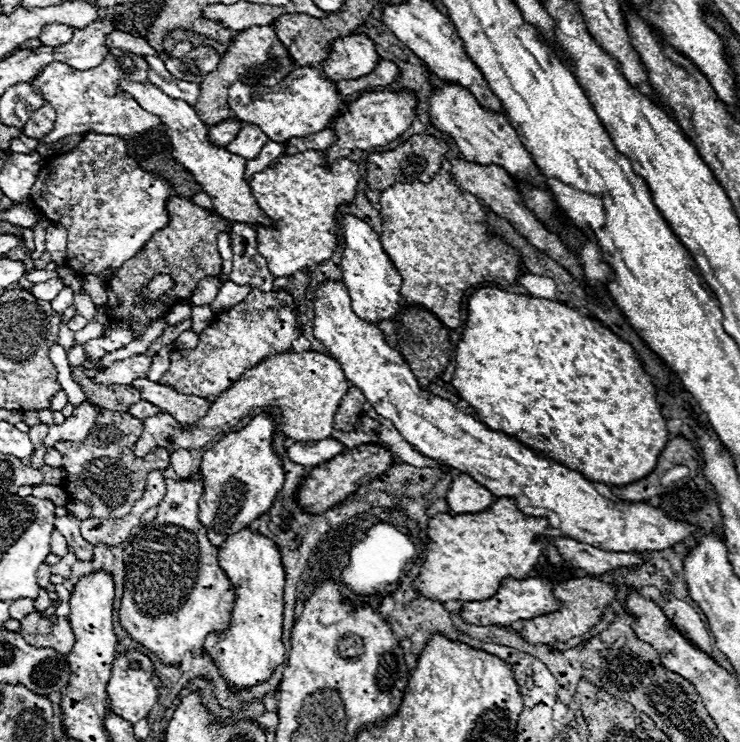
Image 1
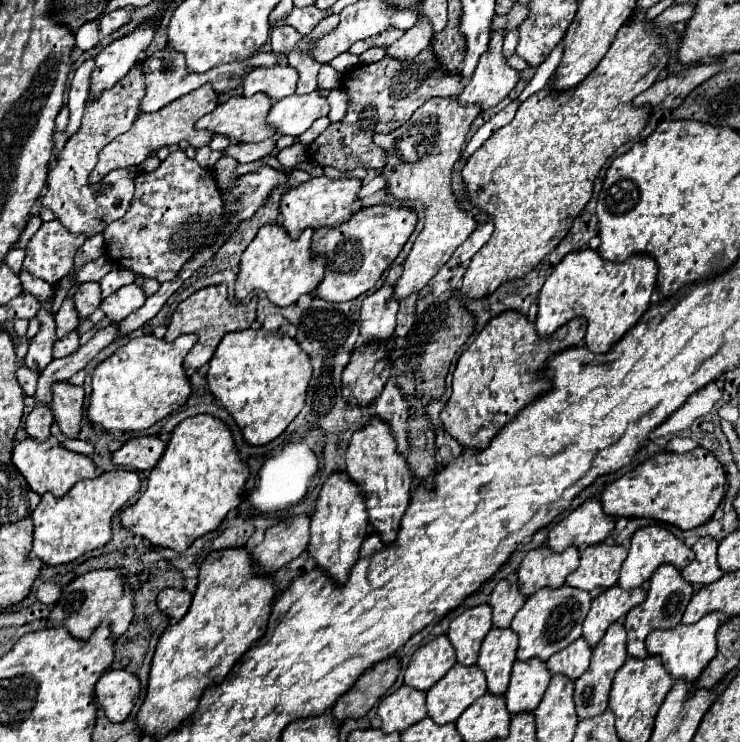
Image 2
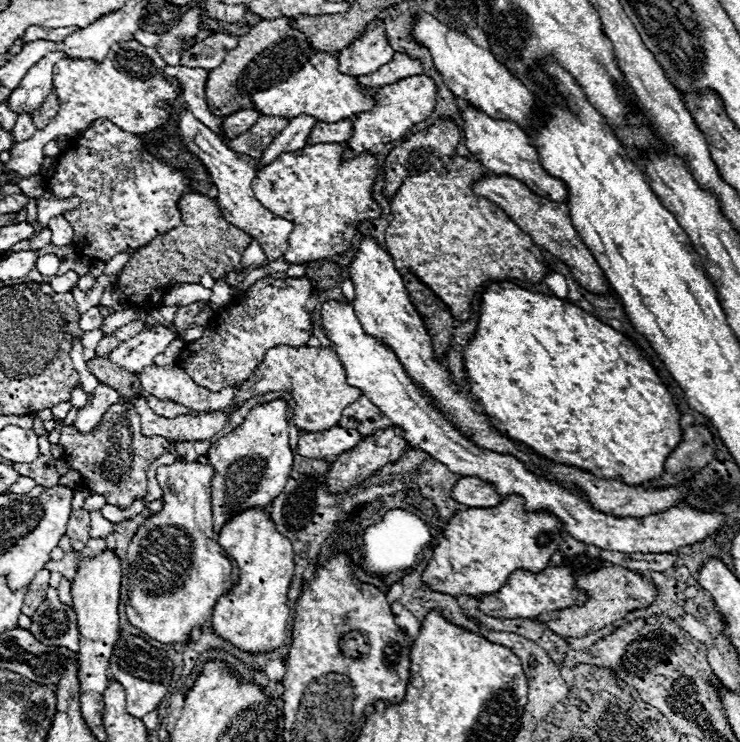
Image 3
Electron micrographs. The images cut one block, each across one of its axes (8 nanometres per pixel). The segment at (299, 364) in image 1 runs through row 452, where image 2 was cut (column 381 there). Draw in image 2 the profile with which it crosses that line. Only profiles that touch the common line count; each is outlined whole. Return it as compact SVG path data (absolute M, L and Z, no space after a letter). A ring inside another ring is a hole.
M432 98L424 102L398 130L376 134L374 142L386 150L388 164L382 174L388 178L388 192L400 200L422 200L426 206L424 230L416 238L412 252L404 262L404 272L396 284L396 298L402 300L412 292L420 292L454 254L454 250L474 232L476 220L464 212L452 192L452 166L462 154L470 124L480 114L480 104L462 106L456 98Z

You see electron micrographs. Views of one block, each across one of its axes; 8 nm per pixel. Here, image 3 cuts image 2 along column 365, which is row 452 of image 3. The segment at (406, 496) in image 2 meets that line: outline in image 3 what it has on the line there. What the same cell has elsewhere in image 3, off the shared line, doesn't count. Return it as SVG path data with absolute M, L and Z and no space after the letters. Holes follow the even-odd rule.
M324 302L322 326L326 330L326 336L332 340L332 348L336 350L346 370L346 380L352 386L360 388L364 396L372 398L372 402L380 406L380 410L404 430L404 438L412 448L420 448L428 452L434 460L442 462L450 472L462 476L478 476L482 480L492 482L502 496L508 494L522 496L526 510L548 510L556 514L564 524L564 530L588 546L598 546L602 550L614 550L624 554L632 554L632 552L662 554L662 552L674 552L682 546L702 542L704 538L708 538L710 534L714 534L724 526L724 514L704 514L704 510L688 510L688 508L672 508L662 514L652 514L644 518L616 518L616 516L596 512L580 498L580 494L564 490L556 482L538 478L514 456L496 454L478 448L470 440L466 440L452 426L452 422L442 418L442 414L430 406L428 398L412 384L412 380L400 366L396 354L362 330L362 324L358 322L350 304Z

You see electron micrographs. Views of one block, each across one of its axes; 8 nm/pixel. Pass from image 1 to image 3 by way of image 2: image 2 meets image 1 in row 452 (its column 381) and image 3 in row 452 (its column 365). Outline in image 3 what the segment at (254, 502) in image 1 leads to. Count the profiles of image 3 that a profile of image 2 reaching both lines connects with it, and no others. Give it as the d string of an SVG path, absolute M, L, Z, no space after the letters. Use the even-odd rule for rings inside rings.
M284 398L258 404L242 420L242 424L230 434L222 436L208 450L208 462L214 466L212 488L212 516L214 528L220 532L226 520L234 514L252 508L266 506L284 490L288 474L292 472L294 454L288 440L288 402Z

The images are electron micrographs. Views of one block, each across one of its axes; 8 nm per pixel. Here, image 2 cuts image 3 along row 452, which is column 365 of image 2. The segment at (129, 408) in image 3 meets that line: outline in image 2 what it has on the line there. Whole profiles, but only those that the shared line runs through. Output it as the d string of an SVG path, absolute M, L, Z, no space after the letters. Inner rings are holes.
M428 46L412 60L392 60L386 56L374 64L360 64L352 70L346 80L344 88L350 94L348 114L342 122L330 124L308 148L312 160L320 166L334 166L340 170L352 170L356 164L366 164L366 168L384 168L386 152L374 144L374 134L390 134L392 130L400 128L410 120L416 108L420 108L426 100L434 96L458 96L464 90L464 82L460 80L458 72L444 72L440 66L434 50ZM400 96L400 98L396 98ZM344 148L350 148L350 156L344 154Z

